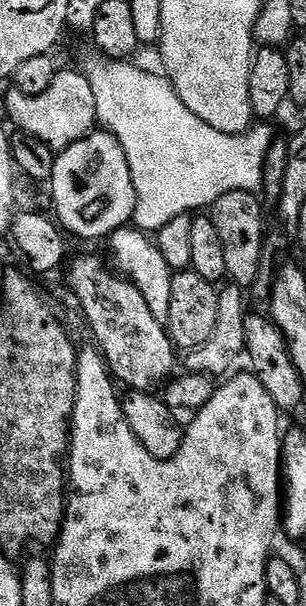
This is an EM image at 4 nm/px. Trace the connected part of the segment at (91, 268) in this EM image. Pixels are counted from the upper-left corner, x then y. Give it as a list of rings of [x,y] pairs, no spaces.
[[[95,253],[74,257],[65,269],[67,285],[83,308],[83,317],[95,336],[94,344],[103,354],[112,378],[137,393],[158,390],[158,385],[162,386],[172,376],[175,365],[177,369],[177,350],[171,344],[164,322],[152,314],[138,287],[113,271],[106,260],[103,262]]]

